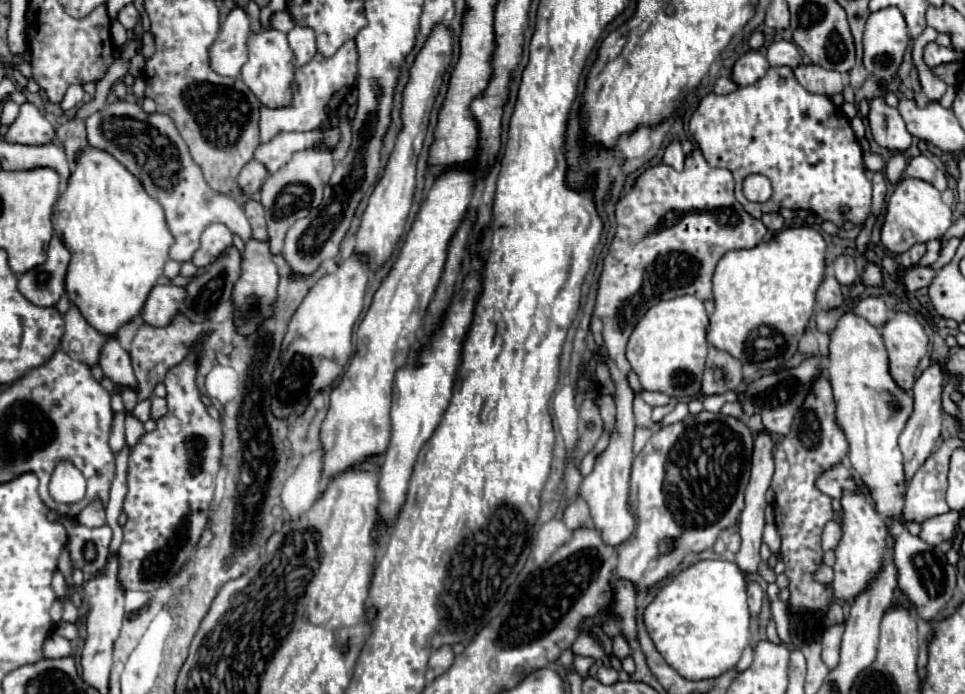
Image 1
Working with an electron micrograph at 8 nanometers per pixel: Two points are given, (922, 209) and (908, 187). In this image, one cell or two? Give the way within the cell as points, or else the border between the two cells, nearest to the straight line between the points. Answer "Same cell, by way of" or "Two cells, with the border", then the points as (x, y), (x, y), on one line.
Same cell, by way of (924, 203)

